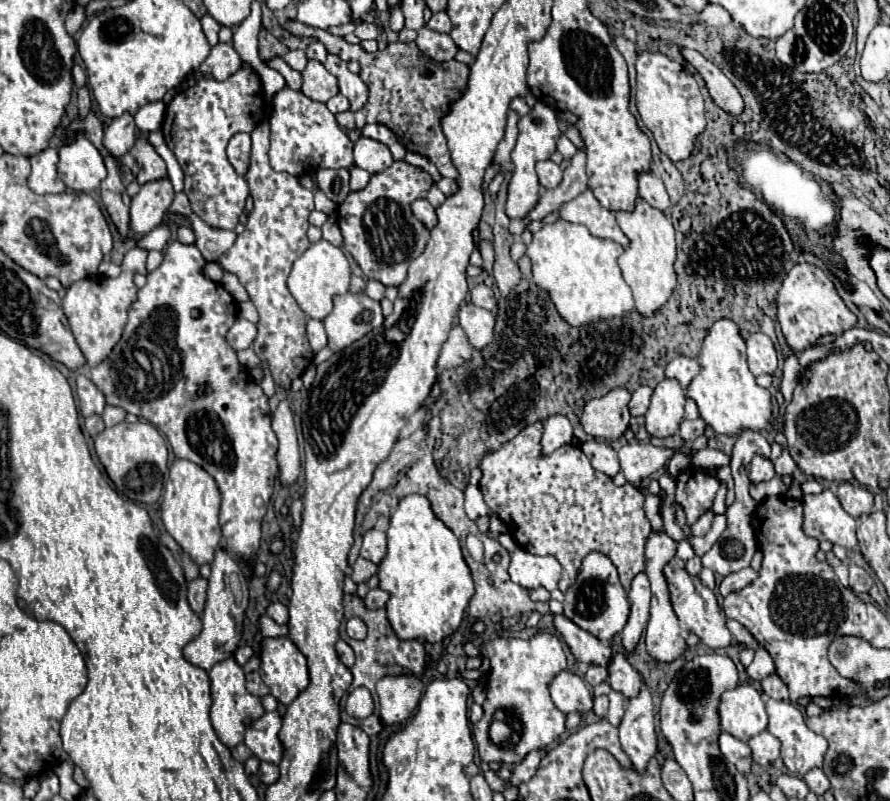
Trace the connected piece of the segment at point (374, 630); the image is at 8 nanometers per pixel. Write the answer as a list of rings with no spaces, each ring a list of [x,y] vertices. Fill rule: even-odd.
[[[345,594],[345,596],[343,596],[343,608],[345,621],[341,623],[339,632],[340,638],[345,640],[345,642],[353,648],[355,658],[357,658],[355,666],[351,668],[351,672],[353,672],[353,684],[351,684],[347,690],[348,694],[352,690],[355,690],[355,688],[359,688],[359,686],[365,686],[365,688],[371,690],[371,694],[373,694],[373,698],[375,698],[375,702],[377,702],[375,684],[377,684],[383,676],[387,676],[387,674],[389,674],[389,676],[401,676],[401,674],[421,676],[421,674],[423,674],[423,670],[425,670],[425,648],[423,648],[423,644],[421,644],[419,640],[413,640],[413,642],[401,642],[401,640],[397,640],[397,636],[395,636],[393,630],[391,630],[389,620],[387,620],[385,608],[367,610],[367,608],[363,606],[363,600],[361,600],[357,594],[353,594],[353,596]],[[351,616],[361,616],[363,622],[367,624],[367,628],[369,628],[369,634],[367,634],[367,638],[365,638],[363,642],[355,642],[355,640],[351,640],[346,634],[346,620],[351,618]]]

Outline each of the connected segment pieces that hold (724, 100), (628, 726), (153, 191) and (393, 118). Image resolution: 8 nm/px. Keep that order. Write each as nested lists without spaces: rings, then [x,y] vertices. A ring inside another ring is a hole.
[[[681,48],[679,52],[701,74],[701,78],[705,80],[709,94],[717,106],[721,106],[723,110],[727,110],[731,114],[739,114],[743,110],[743,100],[737,92],[737,88],[731,84],[731,80],[713,62],[703,58],[697,50]]]
[[[643,686],[637,698],[625,704],[625,716],[619,726],[619,740],[637,772],[645,772],[649,760],[657,754],[657,734],[653,720],[653,702]]]
[[[155,180],[143,184],[139,194],[131,200],[131,230],[139,236],[145,236],[153,228],[157,228],[163,222],[173,198],[175,192],[169,180]]]
[[[293,18],[285,20],[281,28],[291,32],[293,36],[315,38],[321,44],[325,44],[331,54],[337,54],[343,60],[357,60],[361,64],[361,80],[369,88],[369,100],[355,114],[337,114],[335,118],[341,128],[355,126],[357,130],[361,130],[363,126],[373,124],[373,122],[383,124],[393,134],[397,134],[399,140],[403,140],[407,150],[427,156],[437,166],[441,176],[447,176],[447,178],[457,176],[457,170],[453,168],[451,158],[449,158],[447,142],[441,132],[439,120],[441,116],[445,116],[449,108],[449,100],[455,100],[461,94],[461,88],[467,84],[469,66],[453,60],[453,70],[443,70],[440,63],[435,64],[436,68],[427,68],[423,60],[425,56],[417,48],[415,42],[393,42],[385,50],[371,54],[371,52],[365,52],[359,44],[349,44],[345,38],[337,38],[329,34],[327,30],[301,24]]]

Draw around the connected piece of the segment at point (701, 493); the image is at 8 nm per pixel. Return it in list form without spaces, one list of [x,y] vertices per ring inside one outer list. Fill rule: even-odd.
[[[691,468],[683,474],[677,476],[677,504],[683,508],[685,512],[685,518],[687,518],[687,526],[693,526],[697,522],[697,518],[707,512],[711,506],[713,506],[713,498],[719,490],[719,480],[717,478],[711,478],[709,472],[705,470],[699,470],[699,468]]]

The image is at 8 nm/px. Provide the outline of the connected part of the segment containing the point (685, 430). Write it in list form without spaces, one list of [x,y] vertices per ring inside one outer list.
[[[697,418],[697,420],[683,420],[681,428],[679,428],[679,436],[689,444],[695,438],[699,438],[703,434],[703,430],[705,430],[705,422],[701,418]]]

